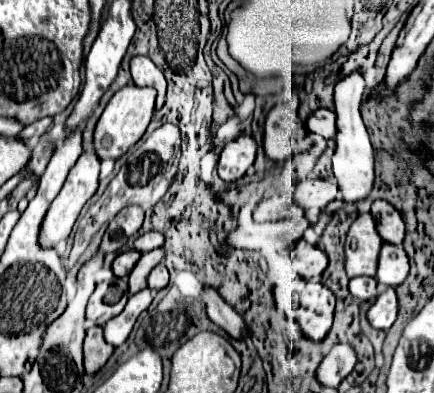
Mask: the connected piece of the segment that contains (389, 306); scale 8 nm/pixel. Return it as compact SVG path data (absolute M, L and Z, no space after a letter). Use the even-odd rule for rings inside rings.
M388 287L384 293L380 293L372 307L368 309L368 321L372 327L376 329L388 329L392 327L392 323L396 321L396 313L398 313L398 301L396 301L396 291L394 287Z

